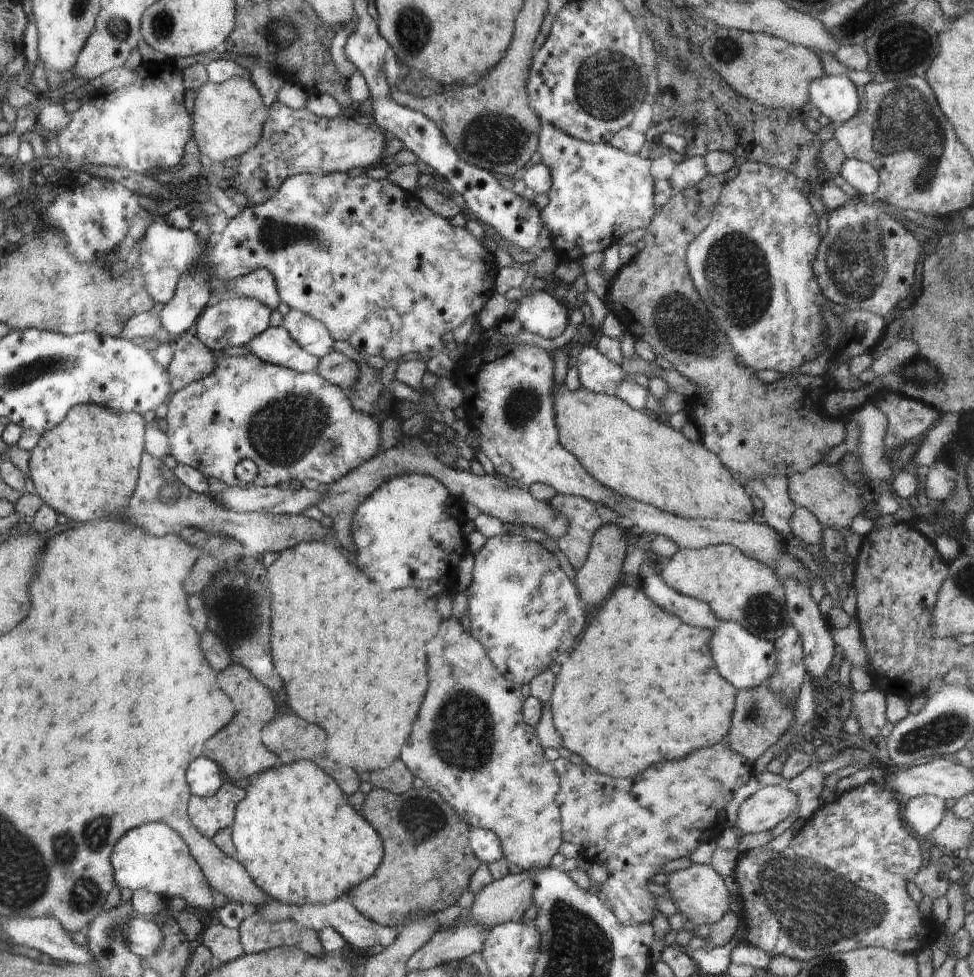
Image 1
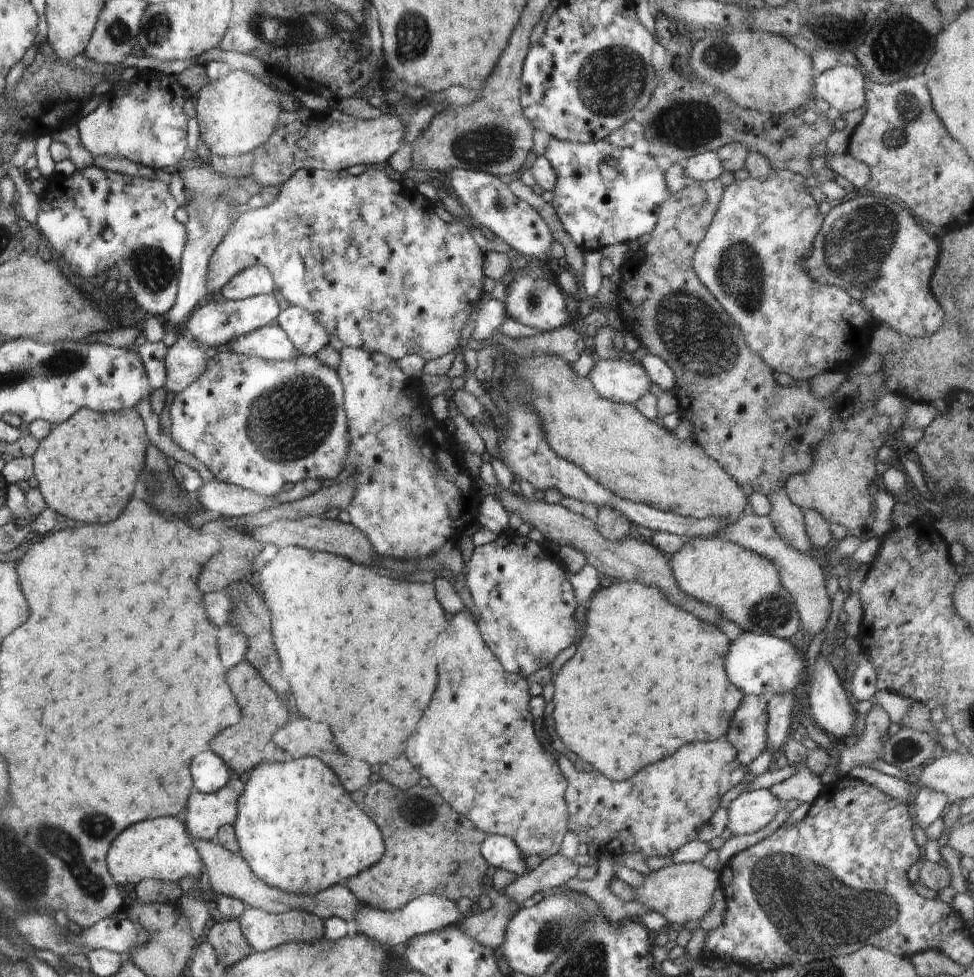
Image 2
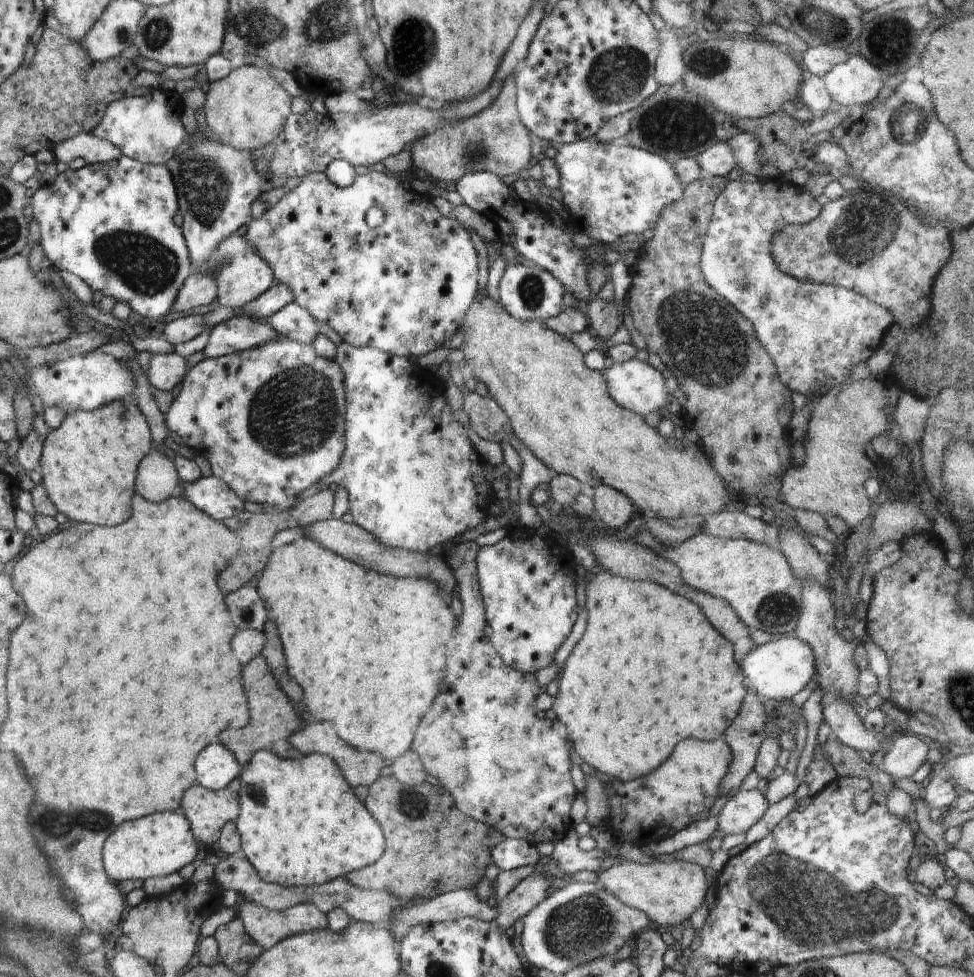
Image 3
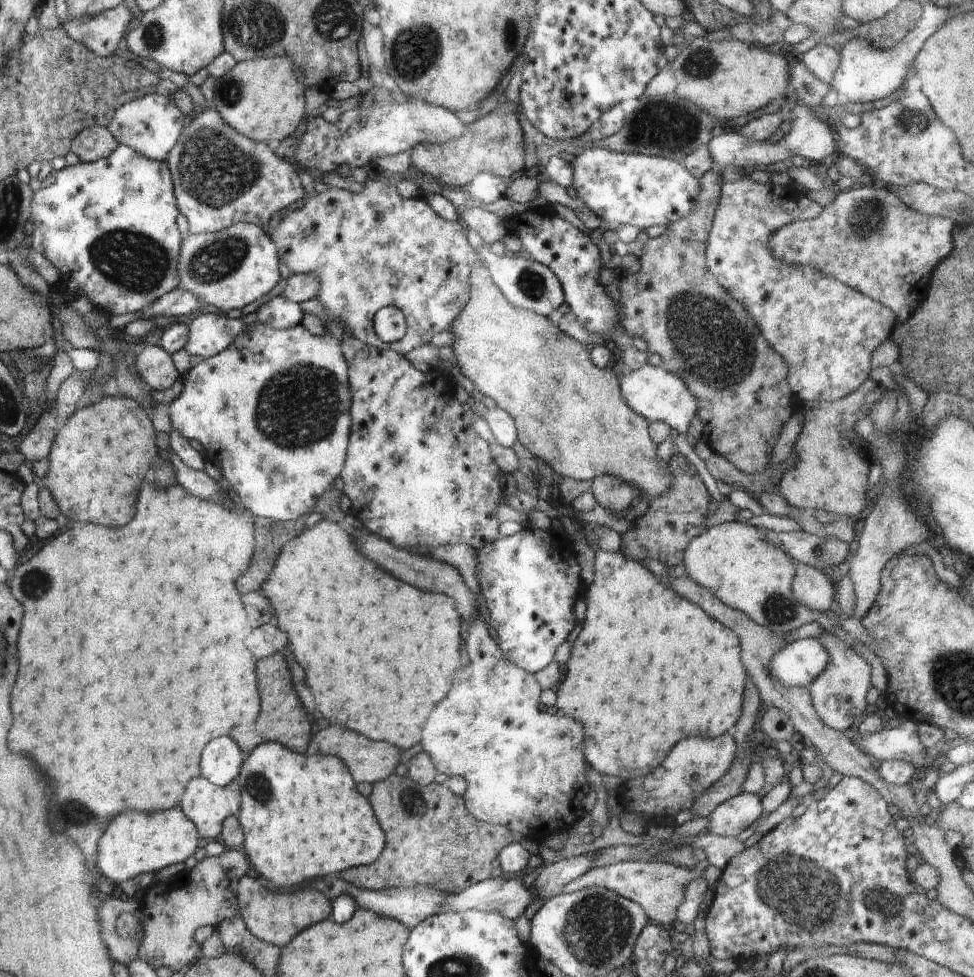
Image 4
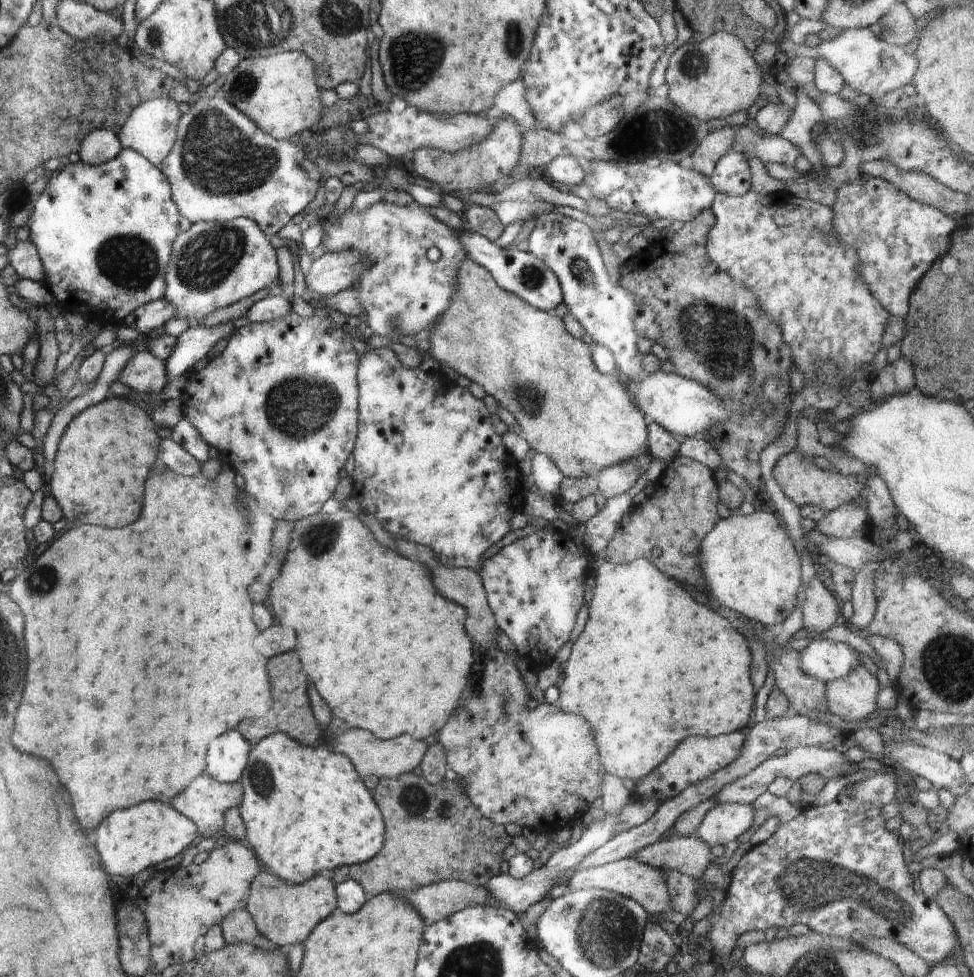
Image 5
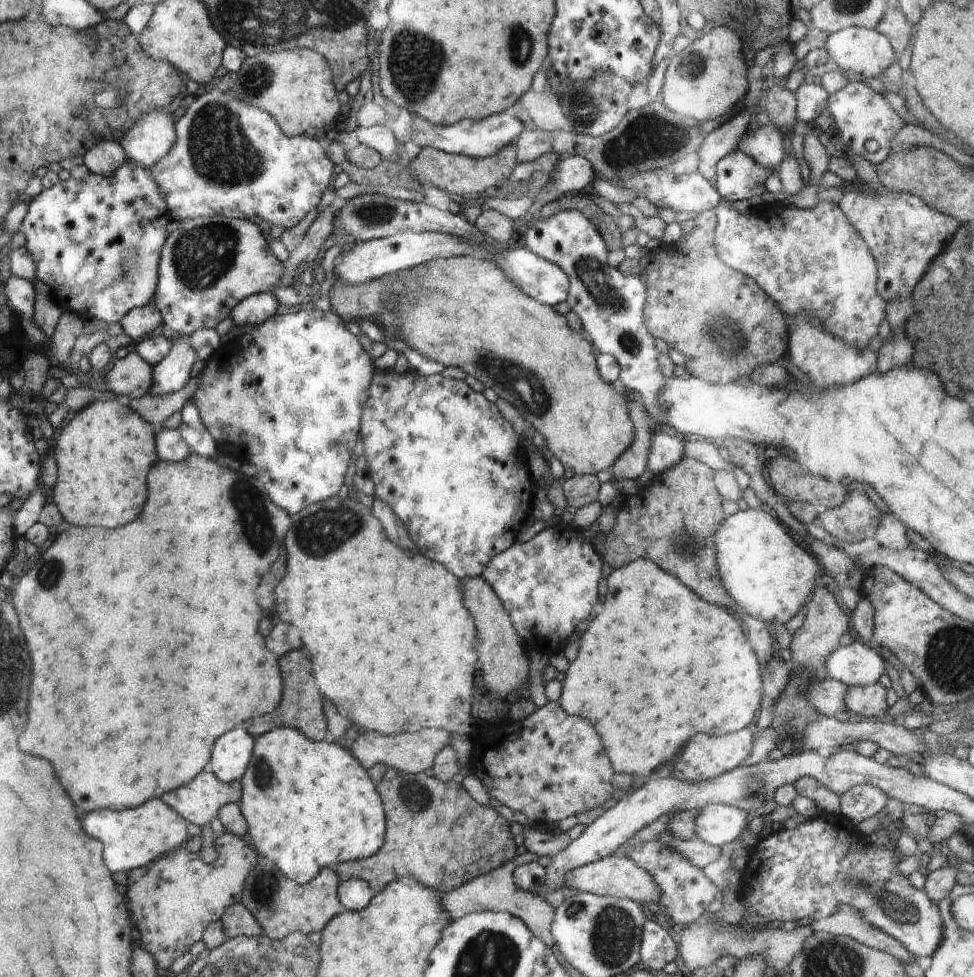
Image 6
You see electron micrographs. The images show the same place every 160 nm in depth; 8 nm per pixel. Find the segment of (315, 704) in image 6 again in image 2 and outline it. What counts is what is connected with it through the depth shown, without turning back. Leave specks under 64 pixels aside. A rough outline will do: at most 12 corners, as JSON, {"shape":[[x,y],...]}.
{"shape":[[246,660],[230,668],[238,726],[210,748],[236,776],[290,761],[274,732],[288,722],[278,694]]}

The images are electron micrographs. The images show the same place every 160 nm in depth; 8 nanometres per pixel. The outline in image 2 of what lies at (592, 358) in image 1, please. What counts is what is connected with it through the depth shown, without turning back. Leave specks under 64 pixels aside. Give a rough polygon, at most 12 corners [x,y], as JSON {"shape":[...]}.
{"shape":[[599,359],[588,378],[602,398],[631,405],[653,382],[641,363]]}

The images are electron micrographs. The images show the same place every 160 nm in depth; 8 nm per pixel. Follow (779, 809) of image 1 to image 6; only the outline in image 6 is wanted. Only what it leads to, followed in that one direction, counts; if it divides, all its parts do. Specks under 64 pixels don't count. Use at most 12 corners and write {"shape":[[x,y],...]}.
{"shape":[[714,803],[699,811],[695,834],[721,847],[738,838],[750,815]]}

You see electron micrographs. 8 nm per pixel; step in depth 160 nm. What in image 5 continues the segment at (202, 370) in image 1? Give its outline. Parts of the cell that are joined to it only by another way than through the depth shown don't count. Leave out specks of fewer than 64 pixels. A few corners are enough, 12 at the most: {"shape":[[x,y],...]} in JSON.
{"shape":[[140,348],[117,380],[155,395],[169,382],[165,362]]}

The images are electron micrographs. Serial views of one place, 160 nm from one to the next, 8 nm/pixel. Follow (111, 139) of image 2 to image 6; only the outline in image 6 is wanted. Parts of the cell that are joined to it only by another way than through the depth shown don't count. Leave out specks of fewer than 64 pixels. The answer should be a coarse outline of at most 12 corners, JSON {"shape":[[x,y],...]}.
{"shape":[[156,109],[136,120],[120,144],[128,159],[152,167],[176,138]]}

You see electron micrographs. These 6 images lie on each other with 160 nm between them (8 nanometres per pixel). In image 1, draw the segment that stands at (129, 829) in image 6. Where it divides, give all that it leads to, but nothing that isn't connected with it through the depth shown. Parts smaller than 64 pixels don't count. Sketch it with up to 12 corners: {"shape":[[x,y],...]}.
{"shape":[[165,822],[114,846],[119,888],[180,896],[206,920],[214,890]]}

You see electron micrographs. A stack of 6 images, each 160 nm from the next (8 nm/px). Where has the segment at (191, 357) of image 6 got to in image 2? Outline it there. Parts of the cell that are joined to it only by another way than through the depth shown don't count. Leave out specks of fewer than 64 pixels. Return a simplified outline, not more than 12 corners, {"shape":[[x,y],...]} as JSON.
{"shape":[[278,324],[230,341],[235,353],[291,359],[296,347]]}

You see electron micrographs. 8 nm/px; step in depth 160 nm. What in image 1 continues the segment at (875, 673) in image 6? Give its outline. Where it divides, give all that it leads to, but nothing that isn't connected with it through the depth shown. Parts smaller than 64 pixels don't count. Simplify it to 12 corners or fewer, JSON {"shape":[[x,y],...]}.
{"shape":[[737,622],[713,631],[712,656],[737,690],[768,685],[777,650]]}

